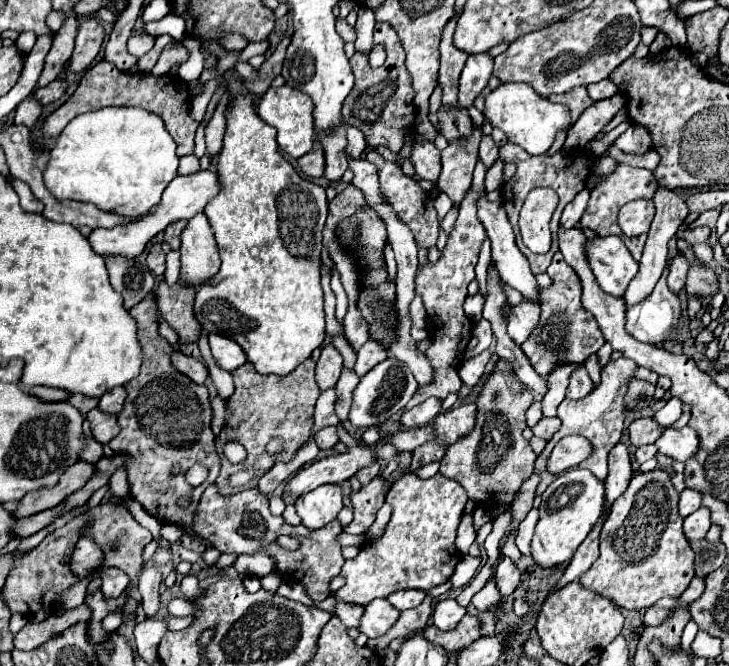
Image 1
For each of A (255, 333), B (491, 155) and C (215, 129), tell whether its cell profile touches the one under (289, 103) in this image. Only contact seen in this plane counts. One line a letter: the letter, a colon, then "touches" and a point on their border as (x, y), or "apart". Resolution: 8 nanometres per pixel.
A: touches (272, 127)
B: apart
C: apart

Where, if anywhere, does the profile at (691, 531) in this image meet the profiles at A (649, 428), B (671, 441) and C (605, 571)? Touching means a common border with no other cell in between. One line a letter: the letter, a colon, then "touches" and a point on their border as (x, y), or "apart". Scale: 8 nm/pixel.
A: apart
B: apart
C: touches (684, 532)

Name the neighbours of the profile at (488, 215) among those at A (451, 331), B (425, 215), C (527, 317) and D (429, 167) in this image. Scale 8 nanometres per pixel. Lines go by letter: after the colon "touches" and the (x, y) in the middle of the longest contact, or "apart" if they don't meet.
A: touches (478, 216)
B: apart
C: touches (530, 299)
D: apart

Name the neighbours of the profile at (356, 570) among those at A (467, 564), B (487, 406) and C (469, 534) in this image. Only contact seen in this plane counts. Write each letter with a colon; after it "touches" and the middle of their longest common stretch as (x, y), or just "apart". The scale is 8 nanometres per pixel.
A: touches (454, 567)
B: touches (456, 481)
C: touches (456, 535)

